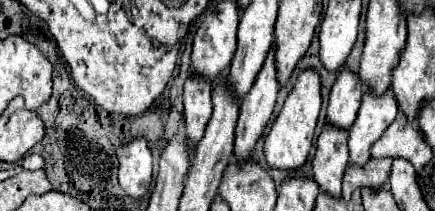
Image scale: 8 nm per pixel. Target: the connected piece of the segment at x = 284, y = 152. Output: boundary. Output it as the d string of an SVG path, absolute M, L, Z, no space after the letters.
M301 69L297 75L297 83L289 91L281 113L277 115L267 139L265 139L265 157L269 167L277 169L295 169L307 161L317 117L321 109L321 81L315 69Z

